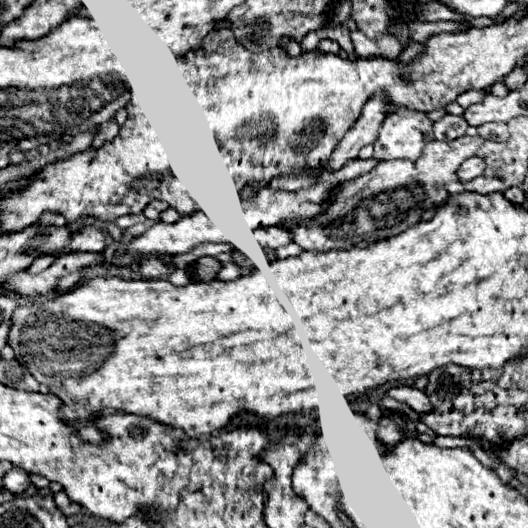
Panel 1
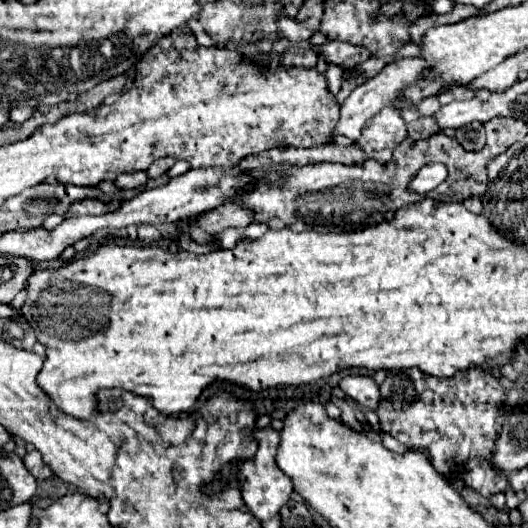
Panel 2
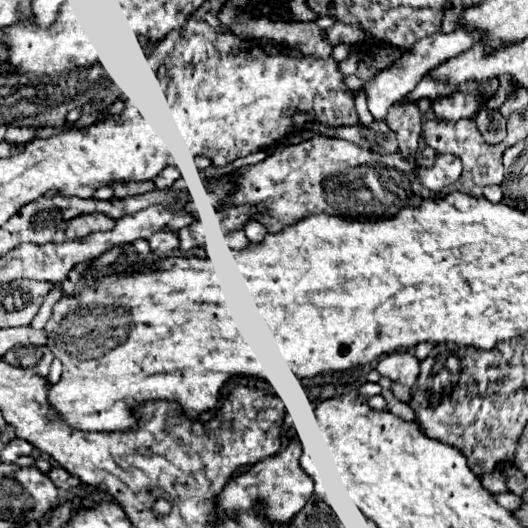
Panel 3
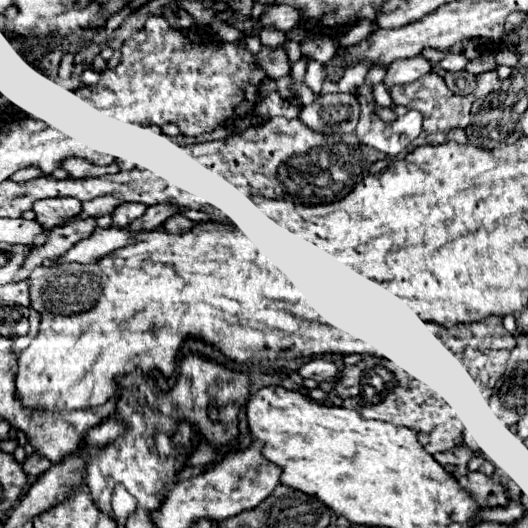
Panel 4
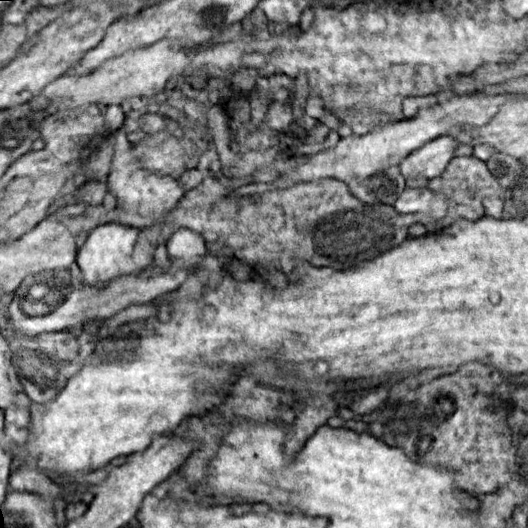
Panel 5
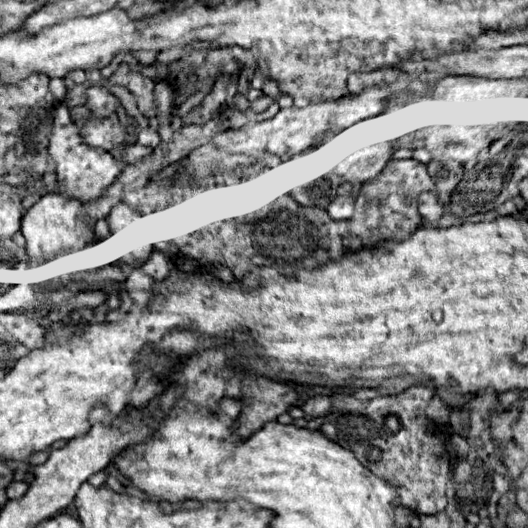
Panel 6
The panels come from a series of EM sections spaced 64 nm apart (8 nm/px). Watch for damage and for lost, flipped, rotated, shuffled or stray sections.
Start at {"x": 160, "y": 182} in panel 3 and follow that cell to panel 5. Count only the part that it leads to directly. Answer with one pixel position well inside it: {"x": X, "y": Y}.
{"x": 191, "y": 178}

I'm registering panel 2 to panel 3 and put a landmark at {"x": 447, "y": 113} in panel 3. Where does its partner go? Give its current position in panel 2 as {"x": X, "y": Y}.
{"x": 426, "y": 126}

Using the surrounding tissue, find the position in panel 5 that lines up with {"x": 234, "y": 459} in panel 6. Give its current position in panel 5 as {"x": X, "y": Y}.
{"x": 295, "y": 464}

